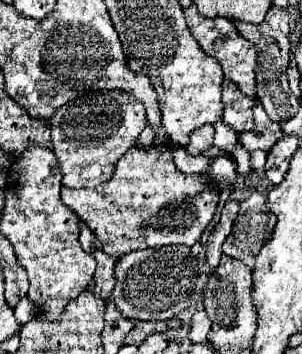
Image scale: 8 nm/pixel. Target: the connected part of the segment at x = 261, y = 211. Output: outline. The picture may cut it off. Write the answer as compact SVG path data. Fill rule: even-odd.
M254 191L248 199L240 203L238 217L232 225L232 233L226 237L222 245L222 251L226 255L238 257L252 269L258 251L270 239L274 227L276 227L276 215L268 211L266 197Z

